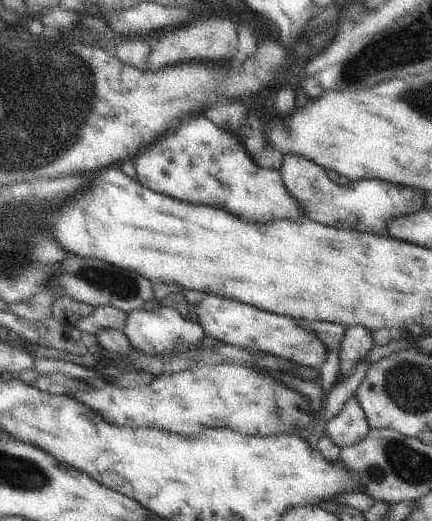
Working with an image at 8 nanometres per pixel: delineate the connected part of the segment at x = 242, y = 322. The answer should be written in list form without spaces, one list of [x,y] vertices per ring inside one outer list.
[[[207,294],[205,299],[195,307],[197,314],[197,322],[204,330],[205,336],[209,335],[211,339],[223,341],[225,344],[231,346],[239,346],[240,348],[250,348],[255,351],[264,352],[273,356],[278,356],[287,359],[290,363],[297,366],[320,369],[323,363],[327,360],[327,347],[323,341],[319,340],[315,331],[307,331],[303,327],[296,325],[296,320],[288,317],[281,316],[280,314],[273,314],[250,304],[239,302],[232,298],[225,298],[224,296],[217,296],[214,294]]]

